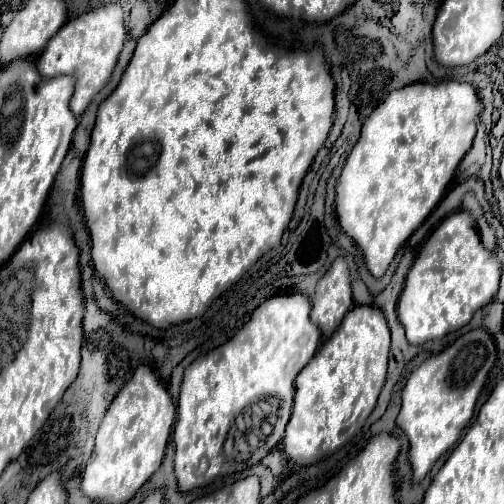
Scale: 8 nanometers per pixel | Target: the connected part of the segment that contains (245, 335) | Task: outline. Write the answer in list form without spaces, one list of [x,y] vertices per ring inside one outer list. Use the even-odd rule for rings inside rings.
[[[302,293],[270,297],[226,345],[186,369],[174,427],[174,473],[182,491],[202,487],[206,477],[244,471],[282,441],[294,403],[294,379],[320,345],[320,329],[310,321],[310,309],[310,299]]]

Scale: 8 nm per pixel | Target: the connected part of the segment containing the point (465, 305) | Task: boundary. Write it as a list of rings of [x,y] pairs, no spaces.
[[[464,209],[454,211],[432,231],[406,275],[406,287],[398,301],[398,319],[406,329],[408,341],[420,345],[464,327],[480,307],[494,299],[498,283],[500,261],[486,251],[474,217]]]

